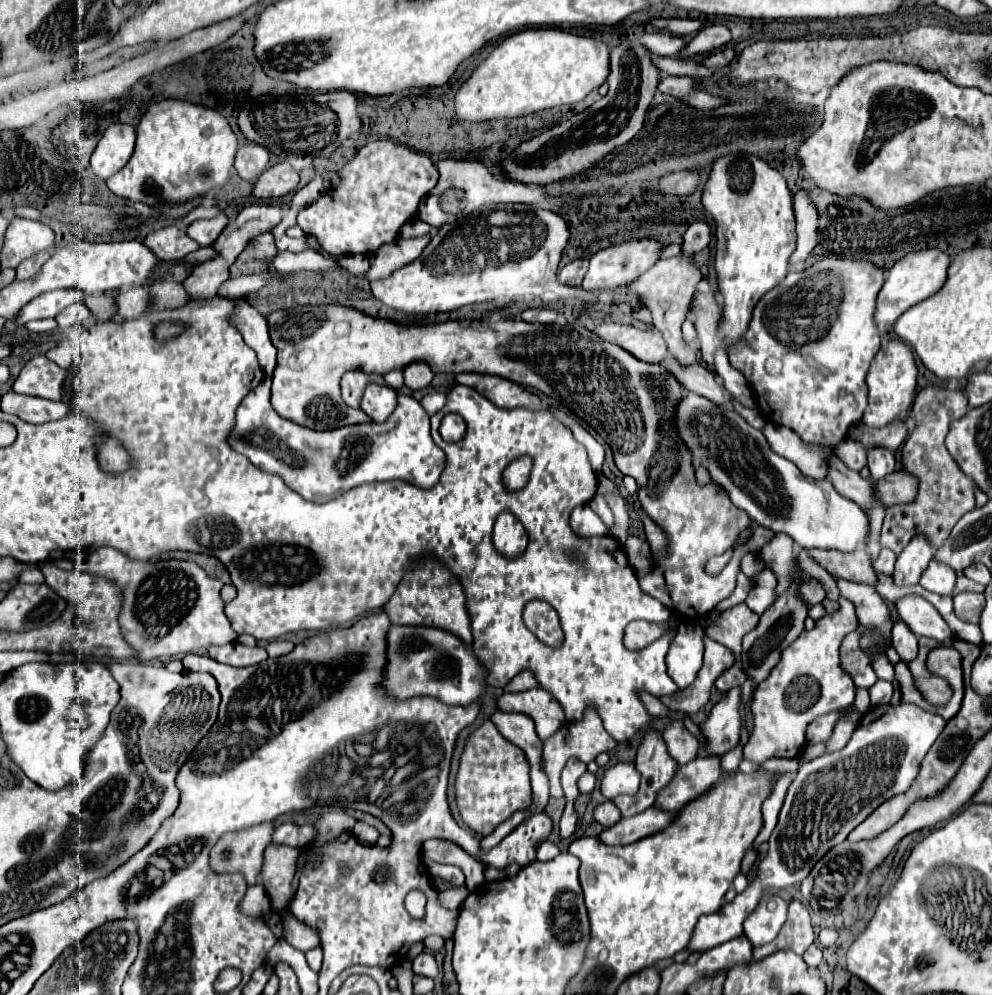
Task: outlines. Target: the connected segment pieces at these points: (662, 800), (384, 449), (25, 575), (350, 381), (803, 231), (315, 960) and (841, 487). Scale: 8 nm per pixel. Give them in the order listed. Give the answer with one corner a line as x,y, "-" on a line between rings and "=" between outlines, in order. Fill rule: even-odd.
699,755
676,770
674,780
658,792
654,808
676,814
686,802
712,788
720,776
720,757
=
264,378
242,400
236,412
236,426
230,434
230,446
248,456
260,470
278,474
306,500
328,502
364,482
402,480
418,488
432,488
446,464
446,454
430,436
430,420
418,400
398,394
398,406
384,424
356,424
338,430
310,430
286,418
280,418
270,404
270,378
-
346,458
346,474
338,472
338,460
=
35,566
22,572
18,581
25,584
43,584
45,582
43,574
=
348,372
346,376
342,376
340,388
342,388
342,400
350,406
350,408
360,408
360,400
364,394
364,388
368,384
368,376
364,372
=
800,188
794,194
794,214
796,214
796,250
790,256
790,268
796,266
800,260
806,260
818,242
818,224
820,214
818,206
812,202
810,192
=
316,947
314,950
308,950
305,953
306,960
310,964
310,968
315,972
319,972
322,966
323,952
321,947
=
834,452
830,454
830,460
828,460
826,478
830,478
830,482
834,484
838,494
858,502
858,506
862,506
864,510
876,506
876,496
874,496
872,482
860,478
860,474
850,470
842,460
838,460
838,456

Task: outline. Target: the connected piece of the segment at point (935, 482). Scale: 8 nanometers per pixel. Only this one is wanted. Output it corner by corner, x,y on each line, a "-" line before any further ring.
926,386
924,390
920,390
914,398
912,404
912,414
914,414
914,430
910,434
910,438
906,440
904,448
902,448
902,470
912,474
918,480
918,494
914,498
914,502
910,504
896,504
888,508
888,516
884,518
884,526
882,526
882,546
894,550
896,554
902,552
902,548
910,542
912,536
916,534
926,534
930,538
930,542
934,544
934,548
938,548
944,538
950,534
950,530
954,528
954,524
970,510
974,510
976,502
974,502
974,480
970,476
966,476
960,466
954,462
954,458
950,456
950,452
946,450
944,438
950,430
950,422
962,418
968,412
968,398
964,396
962,390
946,390
946,388
938,388
938,386

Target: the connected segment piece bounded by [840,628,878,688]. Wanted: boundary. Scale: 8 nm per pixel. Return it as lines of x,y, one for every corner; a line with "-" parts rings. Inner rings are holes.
856,628
852,634
848,634
842,640
840,660
842,660
842,670
846,670
846,674
850,674
856,688
870,688
878,678
872,670
870,656
866,652
862,652
858,646
862,632
864,632
864,628

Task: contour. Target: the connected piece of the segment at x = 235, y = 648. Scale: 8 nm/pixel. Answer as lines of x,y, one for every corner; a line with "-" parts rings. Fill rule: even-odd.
230,644
230,646
220,646
220,648
214,648
210,646
208,648
208,654
222,662
222,664
228,664
228,666
252,666
252,664
260,664
268,658
266,650
256,646
256,648
248,648
248,646
242,646
242,644

